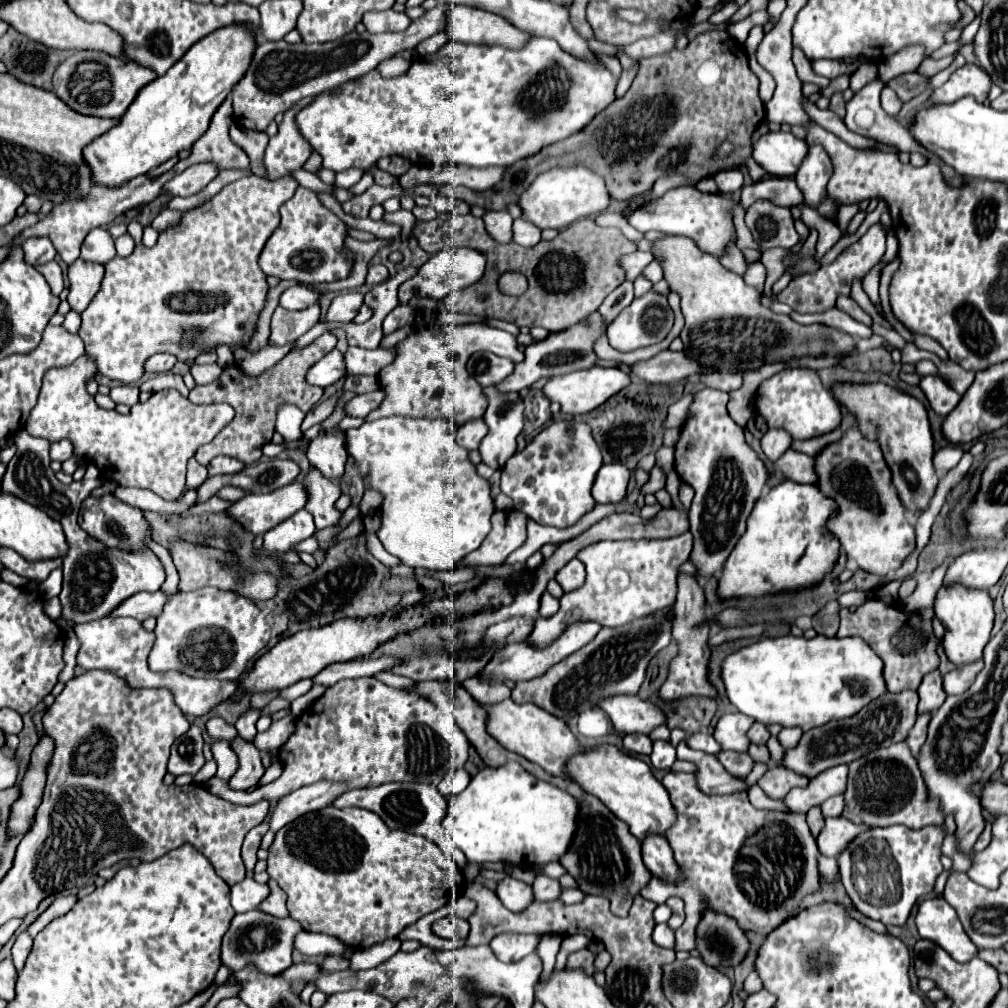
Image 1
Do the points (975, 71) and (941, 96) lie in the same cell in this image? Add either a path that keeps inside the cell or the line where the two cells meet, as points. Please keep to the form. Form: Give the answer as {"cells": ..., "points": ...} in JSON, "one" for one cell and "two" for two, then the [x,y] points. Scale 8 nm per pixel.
{"cells":"one","points":[[968,87],[942,97]]}

